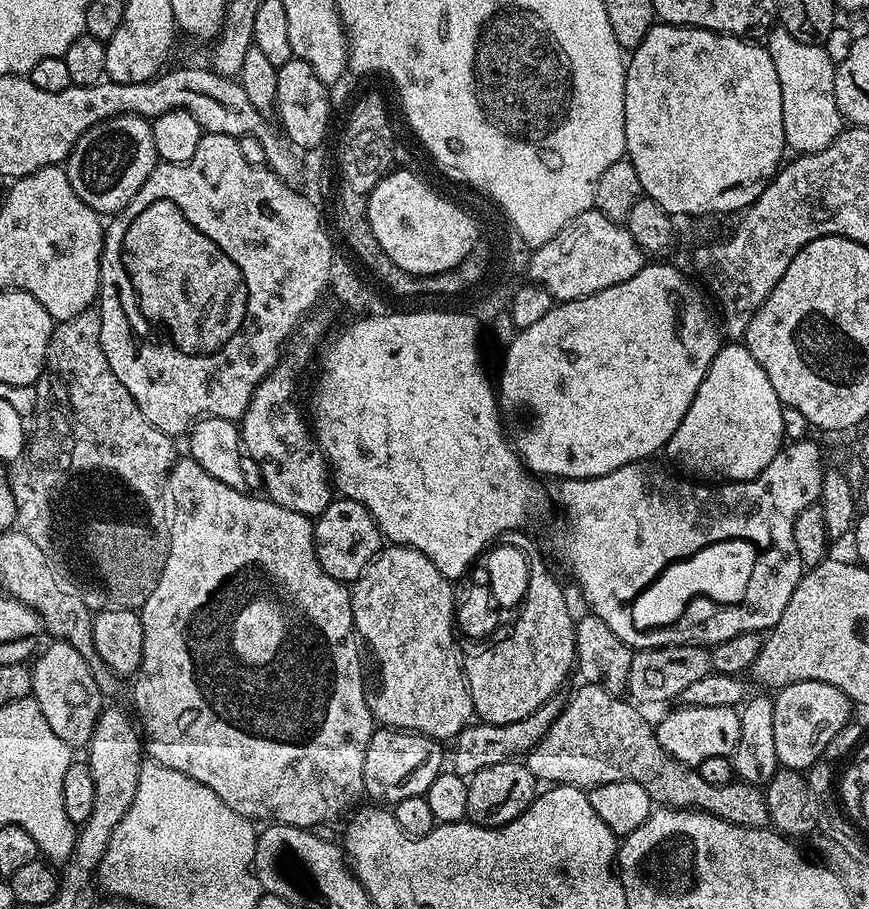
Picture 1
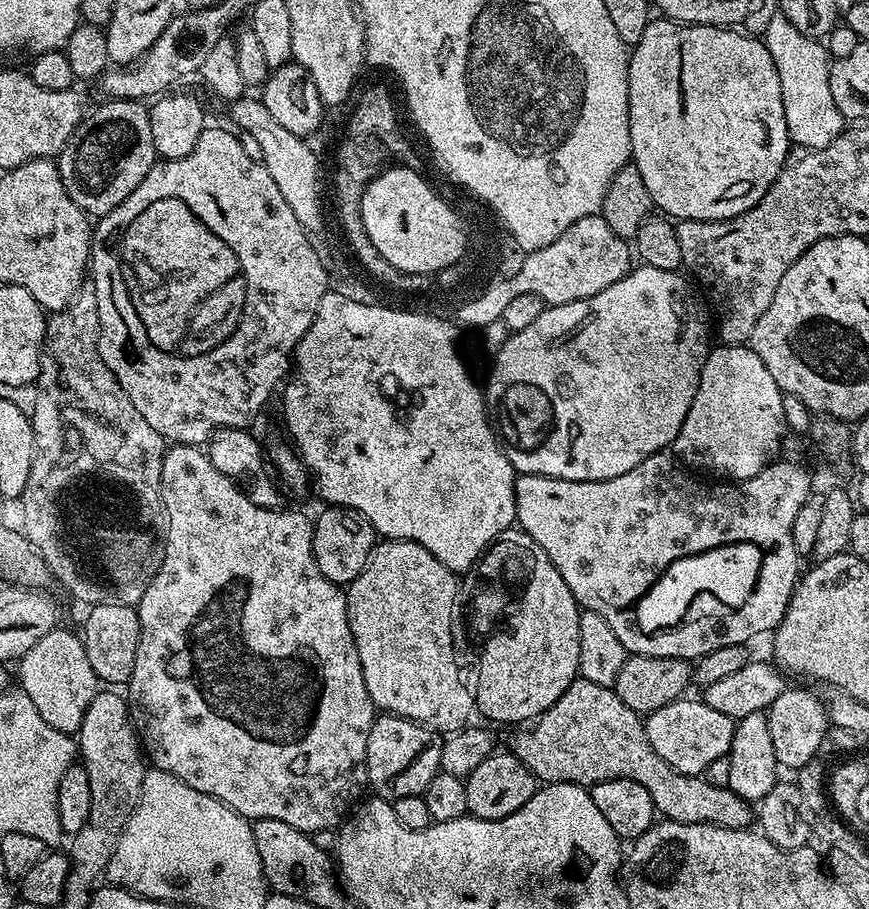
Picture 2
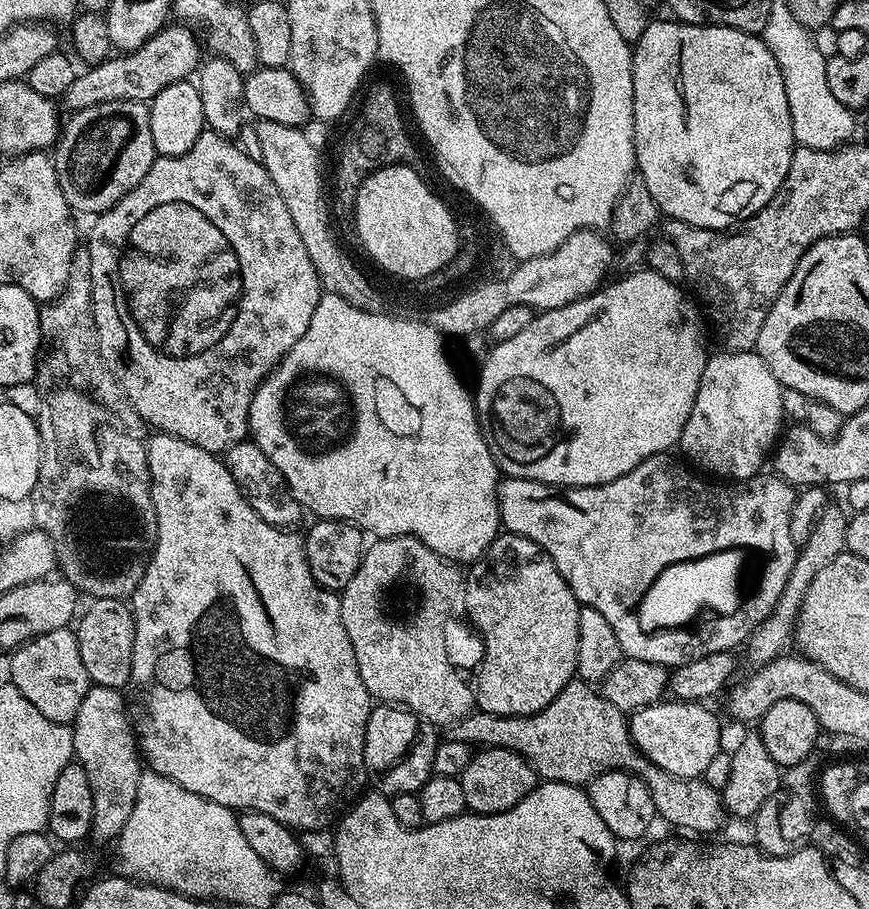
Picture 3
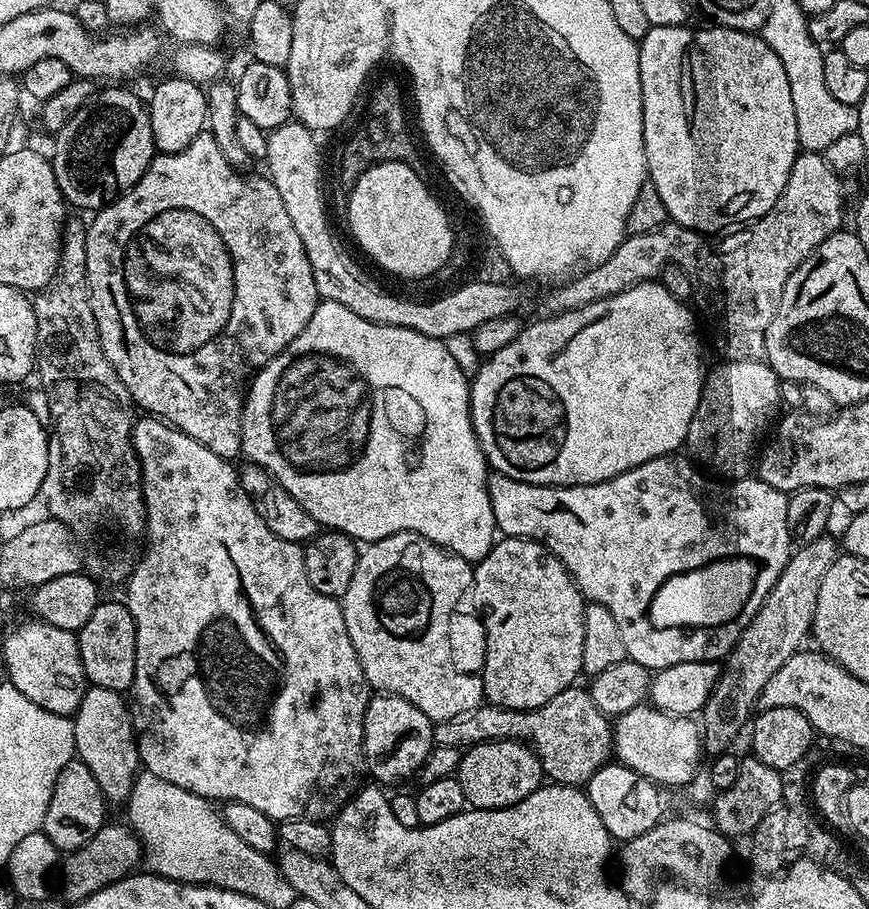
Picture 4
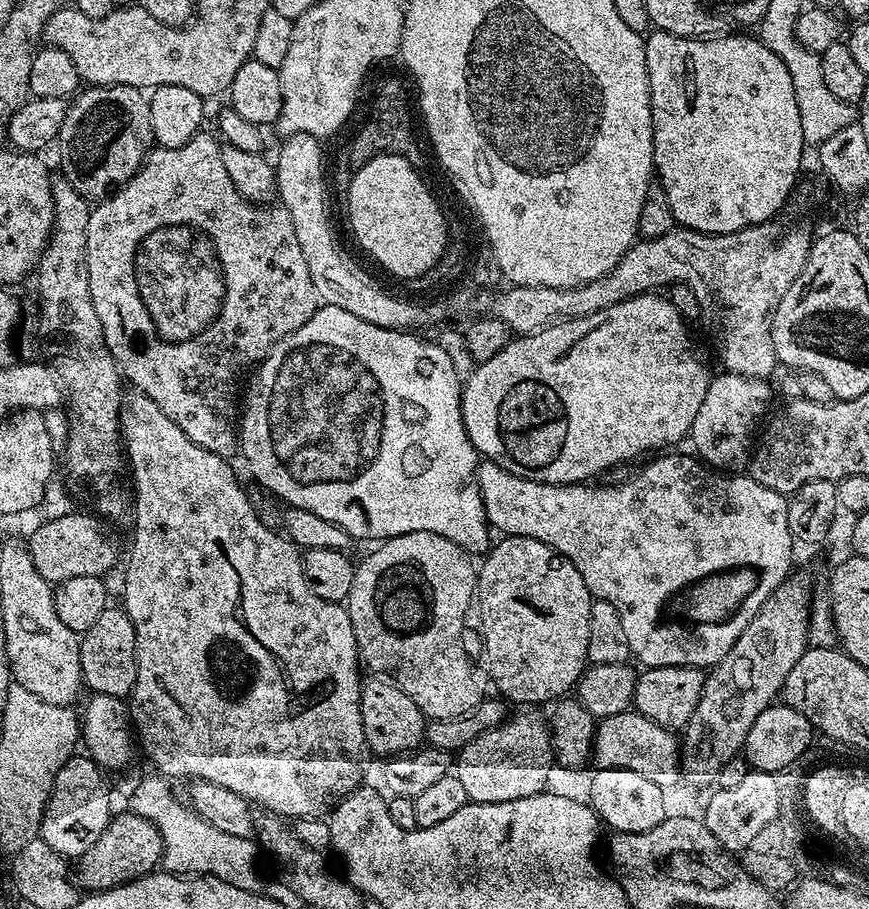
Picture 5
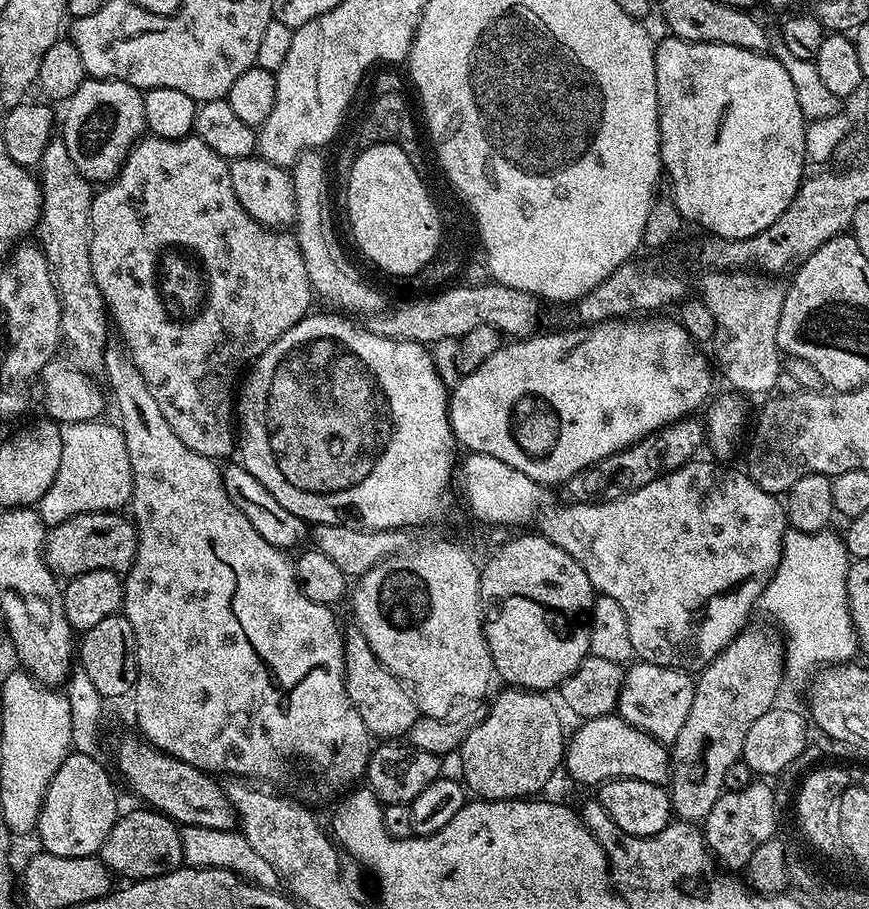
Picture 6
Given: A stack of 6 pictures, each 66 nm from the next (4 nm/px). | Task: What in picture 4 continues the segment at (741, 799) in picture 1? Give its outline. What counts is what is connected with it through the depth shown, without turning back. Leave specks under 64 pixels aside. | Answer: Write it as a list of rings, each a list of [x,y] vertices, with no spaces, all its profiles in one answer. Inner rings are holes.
[[[573,686],[562,690],[562,694],[554,694],[550,702],[546,702],[541,708],[532,709],[531,712],[519,712],[485,702],[466,714],[454,714],[454,718],[435,721],[432,739],[437,745],[459,750],[467,750],[487,740],[518,740],[527,744],[535,752],[544,775],[549,781],[573,786],[587,785],[588,779],[601,766],[613,759],[612,729],[614,724],[609,717],[602,714],[602,710],[598,710],[598,706],[594,706],[591,691],[587,687],[580,687]]]

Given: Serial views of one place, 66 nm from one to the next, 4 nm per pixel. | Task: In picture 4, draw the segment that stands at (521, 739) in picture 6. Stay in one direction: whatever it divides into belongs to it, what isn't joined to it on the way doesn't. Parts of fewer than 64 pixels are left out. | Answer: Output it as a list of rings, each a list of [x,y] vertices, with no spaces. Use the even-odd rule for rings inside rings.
[[[487,740],[467,749],[460,757],[454,776],[472,808],[505,808],[522,802],[545,779],[540,760],[527,744],[518,740]]]

